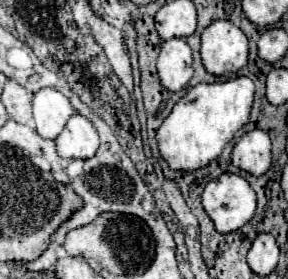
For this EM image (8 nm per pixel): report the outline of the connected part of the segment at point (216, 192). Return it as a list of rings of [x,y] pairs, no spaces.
[[[221,174],[203,190],[203,208],[215,222],[217,232],[227,234],[245,226],[257,206],[255,190],[239,174]]]

